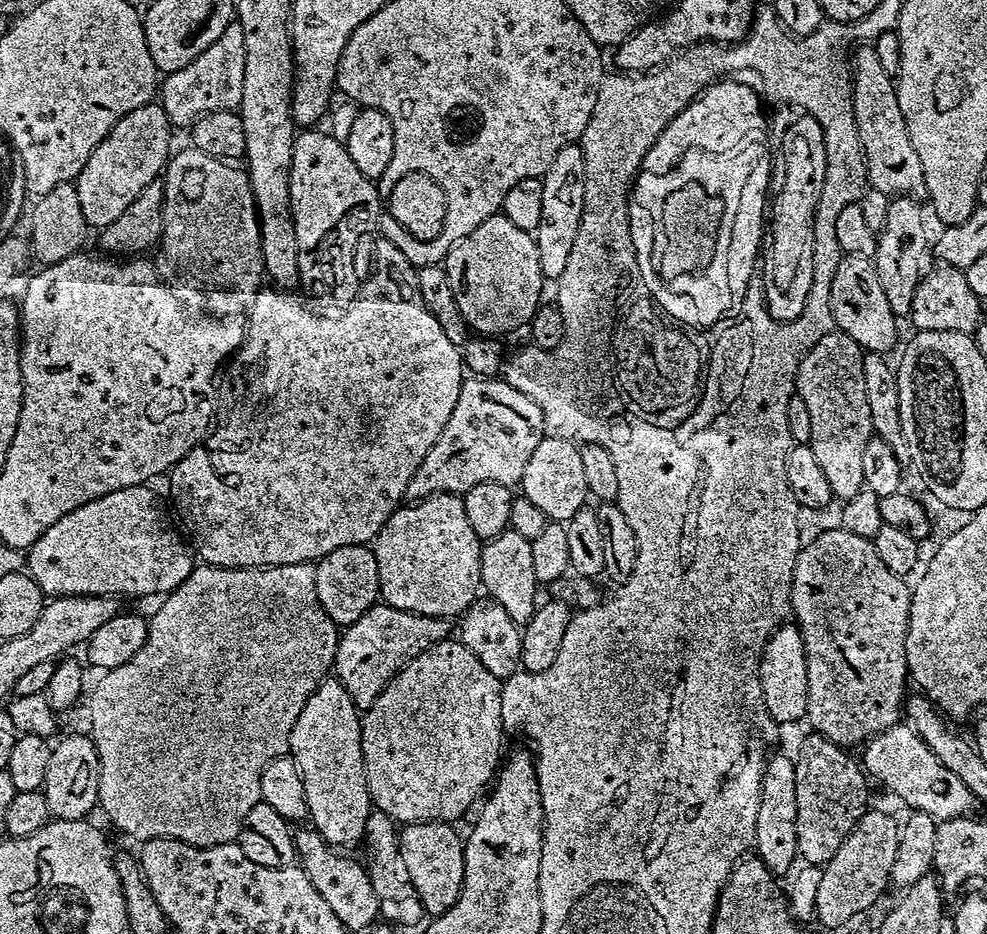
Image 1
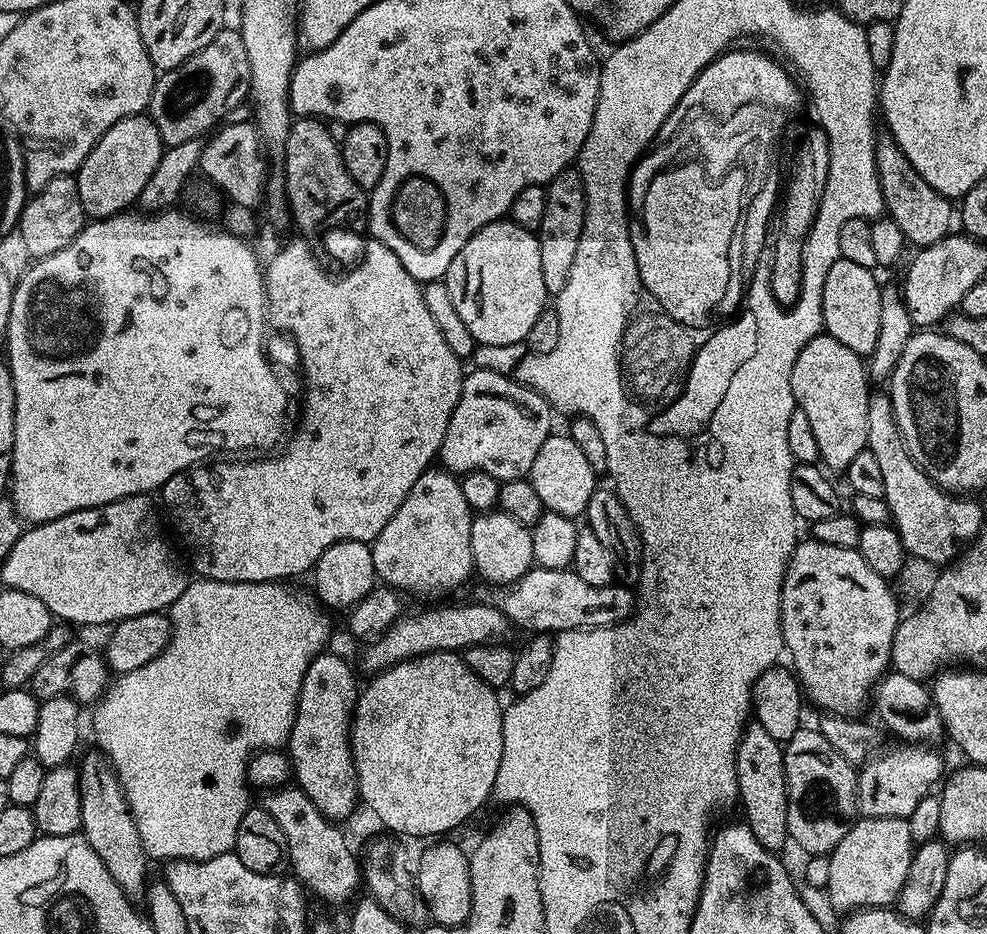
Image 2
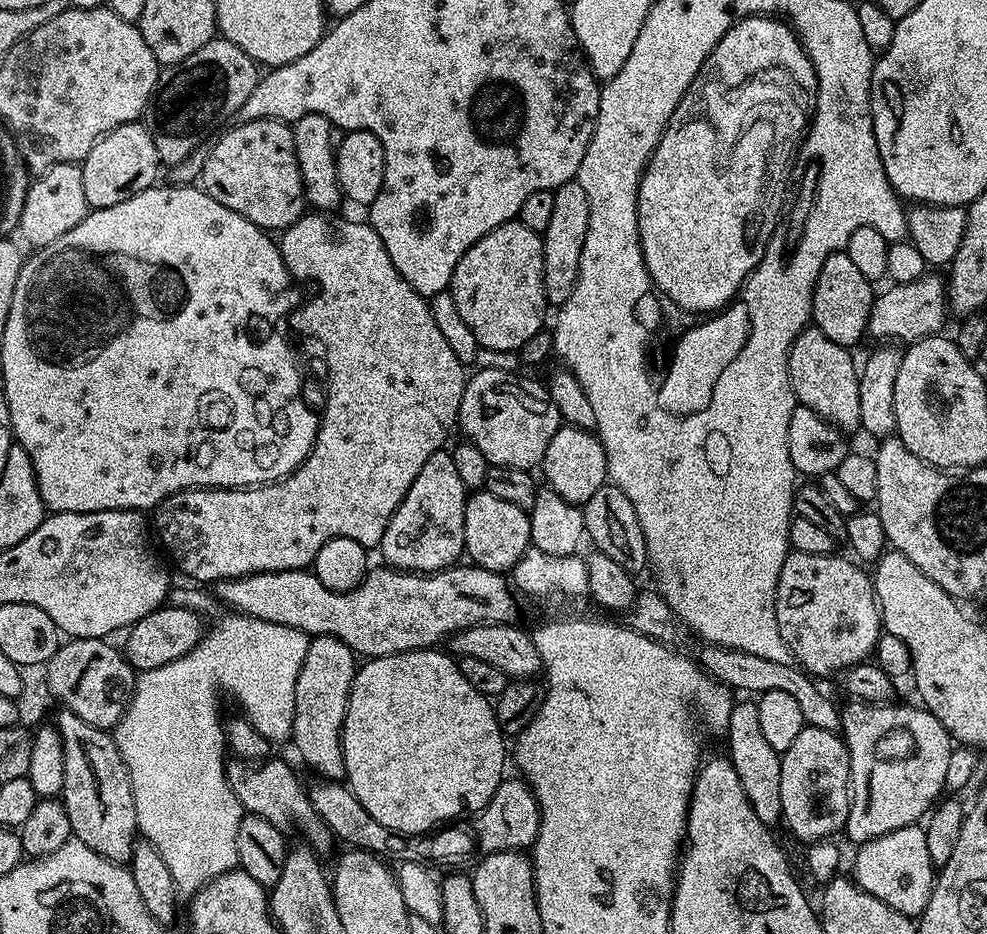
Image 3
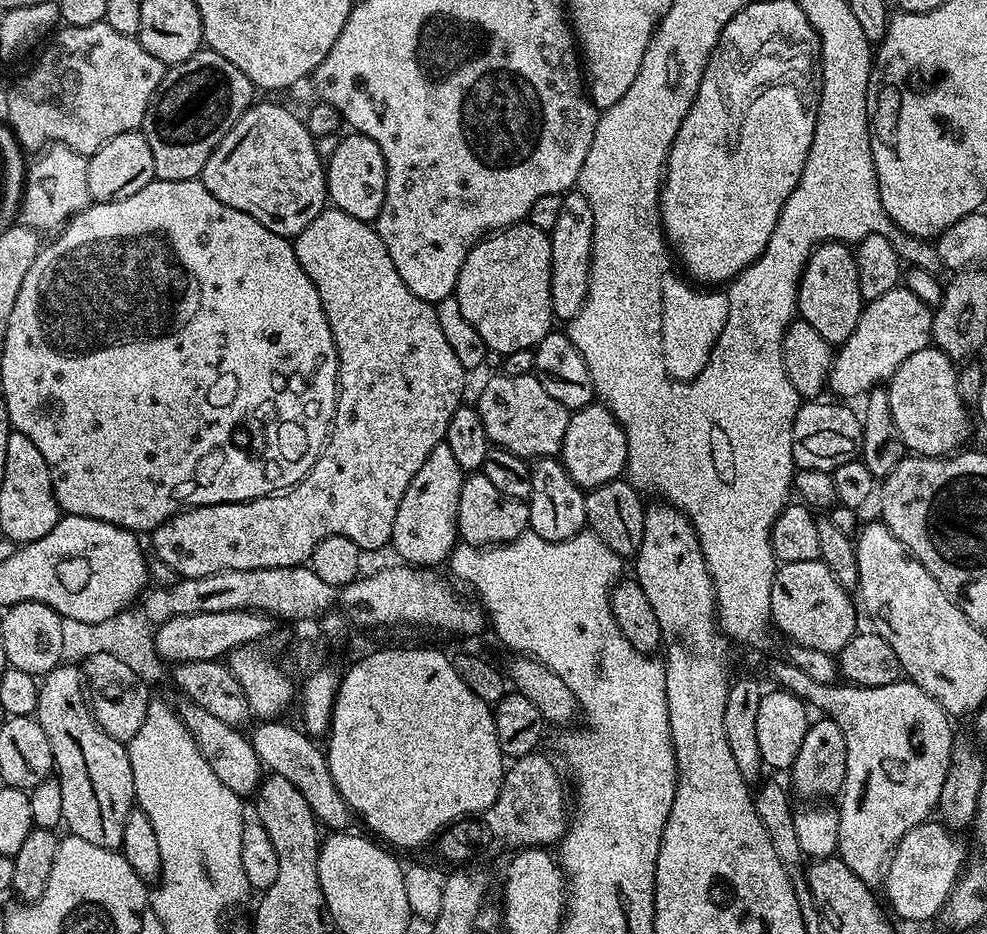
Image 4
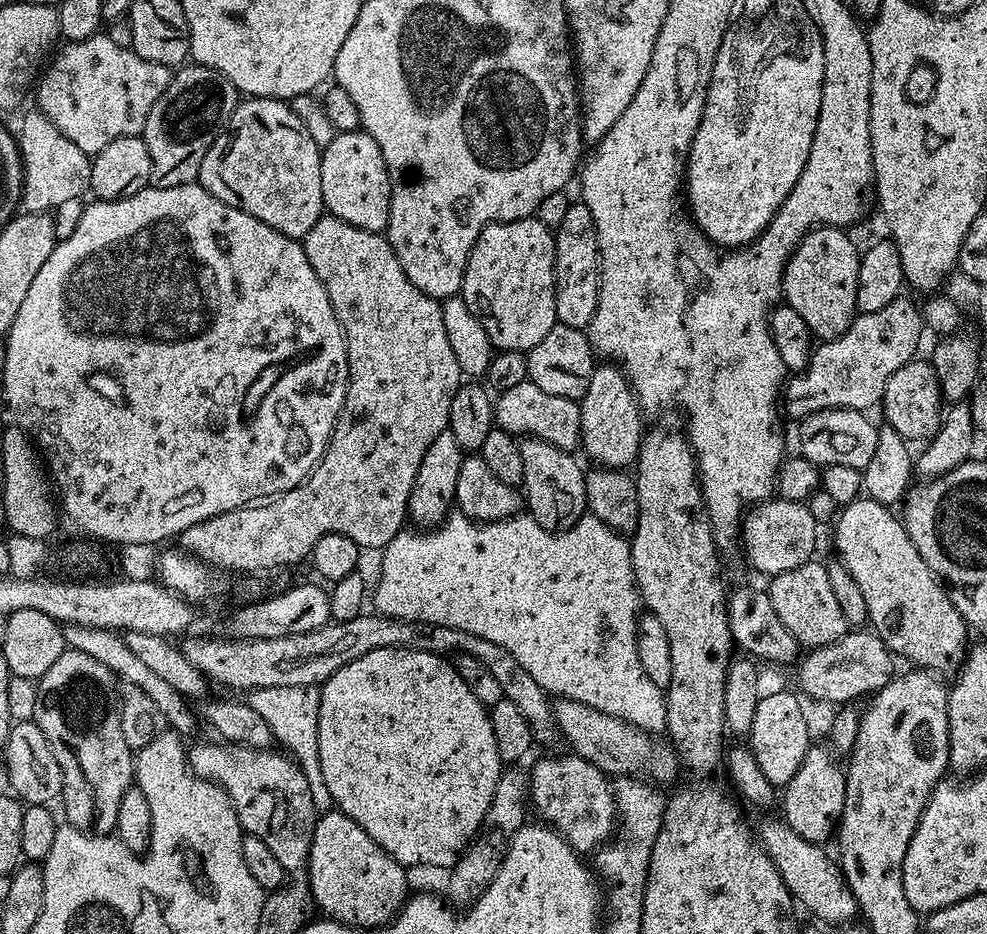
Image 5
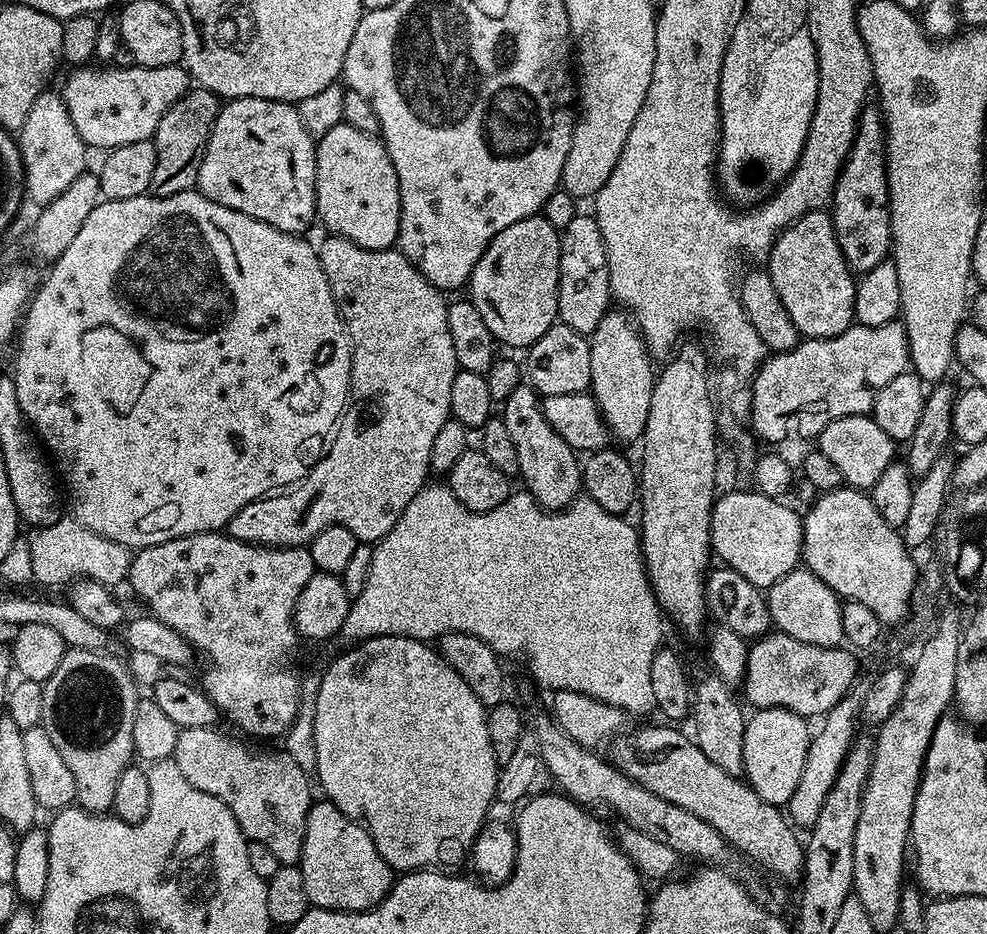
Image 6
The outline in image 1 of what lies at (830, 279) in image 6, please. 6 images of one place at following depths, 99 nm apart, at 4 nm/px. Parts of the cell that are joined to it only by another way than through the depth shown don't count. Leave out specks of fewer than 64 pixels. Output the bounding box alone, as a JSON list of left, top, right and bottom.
[830,254,898,354]

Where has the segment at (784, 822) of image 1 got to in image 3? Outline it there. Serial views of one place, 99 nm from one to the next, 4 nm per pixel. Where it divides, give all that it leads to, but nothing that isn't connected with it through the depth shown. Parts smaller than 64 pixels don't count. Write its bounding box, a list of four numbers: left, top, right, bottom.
[726,698,782,826]

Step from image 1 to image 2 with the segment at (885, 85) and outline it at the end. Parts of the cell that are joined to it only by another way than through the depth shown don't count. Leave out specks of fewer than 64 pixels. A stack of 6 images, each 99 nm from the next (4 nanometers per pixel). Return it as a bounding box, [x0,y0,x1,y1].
[876,134,953,249]

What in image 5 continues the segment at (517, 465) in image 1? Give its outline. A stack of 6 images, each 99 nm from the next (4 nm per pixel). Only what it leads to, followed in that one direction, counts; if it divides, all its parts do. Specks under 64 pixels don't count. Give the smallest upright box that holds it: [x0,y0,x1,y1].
[494,379,581,453]

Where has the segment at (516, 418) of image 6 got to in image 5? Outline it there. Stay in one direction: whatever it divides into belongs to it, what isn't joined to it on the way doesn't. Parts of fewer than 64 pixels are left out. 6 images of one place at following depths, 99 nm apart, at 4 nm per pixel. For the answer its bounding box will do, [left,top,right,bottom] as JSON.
[520,438,588,533]

